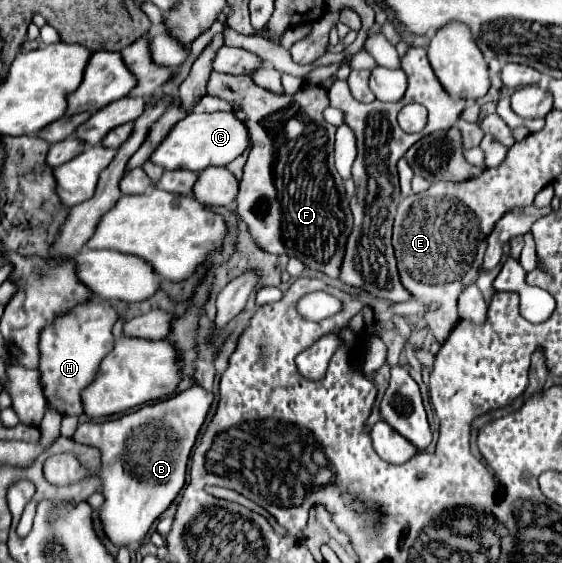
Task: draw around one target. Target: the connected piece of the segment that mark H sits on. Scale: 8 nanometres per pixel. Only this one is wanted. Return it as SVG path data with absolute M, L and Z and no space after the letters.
M90 301L76 305L70 313L56 319L54 325L46 327L40 337L40 371L42 371L42 389L48 405L62 415L84 417L82 409L82 389L94 381L98 365L106 353L114 347L112 325L118 321L110 301Z

